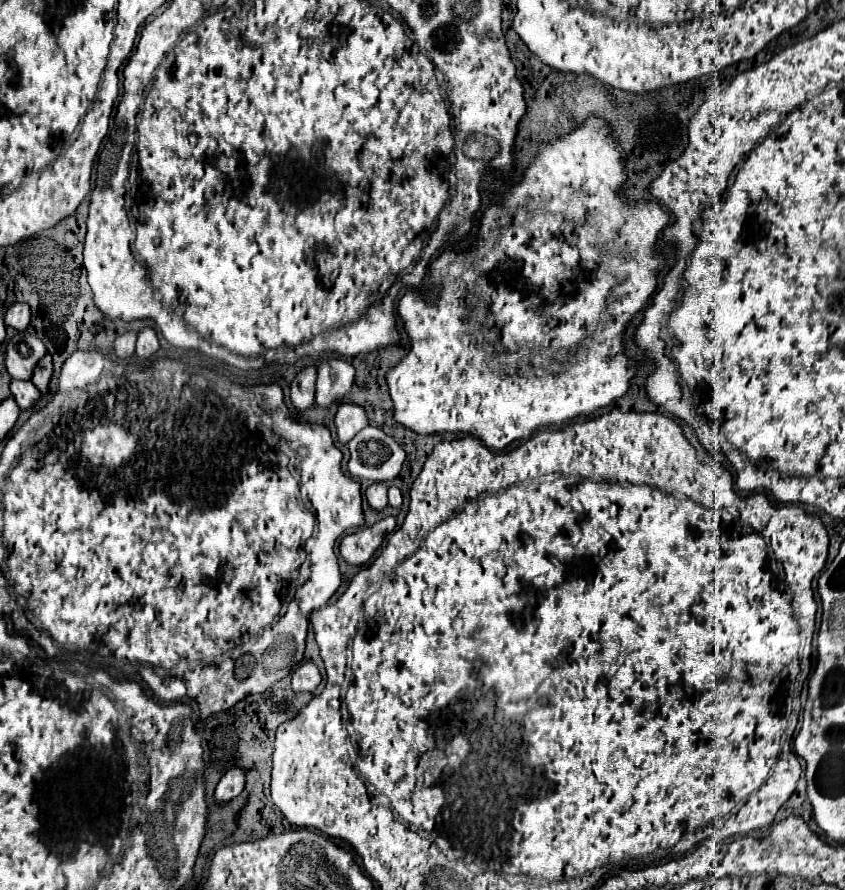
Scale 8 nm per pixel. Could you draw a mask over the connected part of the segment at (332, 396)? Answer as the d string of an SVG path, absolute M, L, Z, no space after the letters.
M327 359L321 361L317 367L317 389L315 389L315 403L319 407L329 407L333 401L341 399L345 393L351 391L355 369L345 359Z

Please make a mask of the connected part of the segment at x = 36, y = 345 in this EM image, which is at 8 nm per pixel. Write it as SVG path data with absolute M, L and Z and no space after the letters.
M15 333L5 343L5 367L13 379L31 379L37 361L47 353L45 345L29 335Z

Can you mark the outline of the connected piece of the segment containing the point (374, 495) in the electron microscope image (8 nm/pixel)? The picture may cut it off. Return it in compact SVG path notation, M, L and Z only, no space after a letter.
M373 483L365 491L365 497L373 509L377 509L377 511L385 509L387 507L387 485L385 483Z

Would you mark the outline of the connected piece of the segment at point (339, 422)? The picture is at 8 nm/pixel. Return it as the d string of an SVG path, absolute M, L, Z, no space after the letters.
M341 403L335 415L335 427L341 443L349 443L363 427L367 427L367 413L355 403Z

